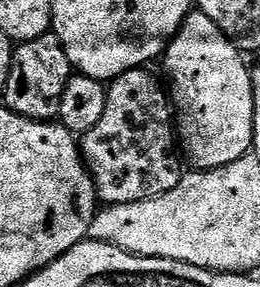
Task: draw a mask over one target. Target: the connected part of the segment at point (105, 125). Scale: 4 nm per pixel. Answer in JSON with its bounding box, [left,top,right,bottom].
[80,67,182,206]

